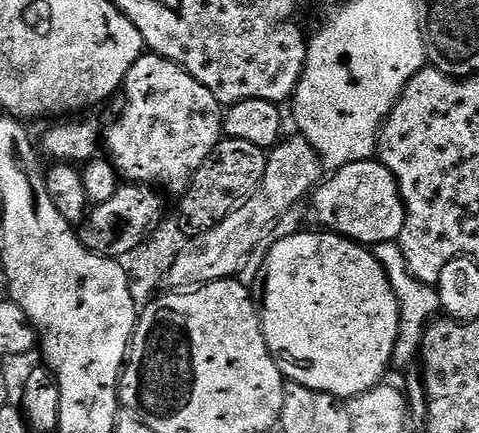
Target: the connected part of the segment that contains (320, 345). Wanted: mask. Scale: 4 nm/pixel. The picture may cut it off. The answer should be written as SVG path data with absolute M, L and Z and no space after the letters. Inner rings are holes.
M302 230L269 250L257 277L259 325L269 354L290 383L336 398L350 398L377 387L387 368L392 367L399 307L393 286L370 247L346 240L334 230L318 231Z

